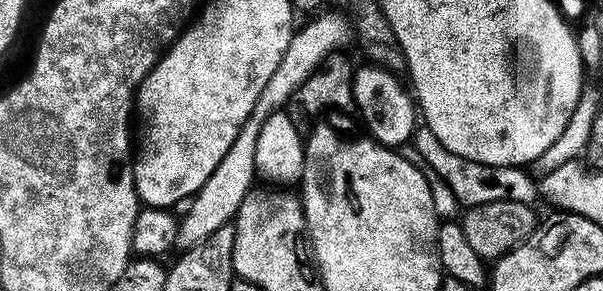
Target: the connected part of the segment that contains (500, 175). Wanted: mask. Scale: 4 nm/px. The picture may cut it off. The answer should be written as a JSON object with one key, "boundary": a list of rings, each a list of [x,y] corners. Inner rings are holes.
{"boundary":[[[425,125],[417,126],[413,133],[413,147],[420,153],[423,164],[439,175],[452,189],[457,202],[464,207],[481,206],[482,203],[506,201],[528,205],[528,180],[532,175],[519,166],[486,165],[464,159],[442,146],[434,131]]]}

